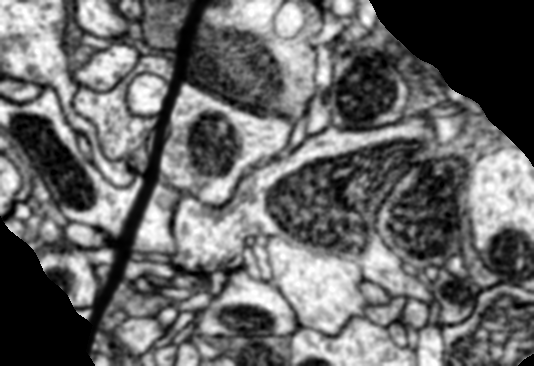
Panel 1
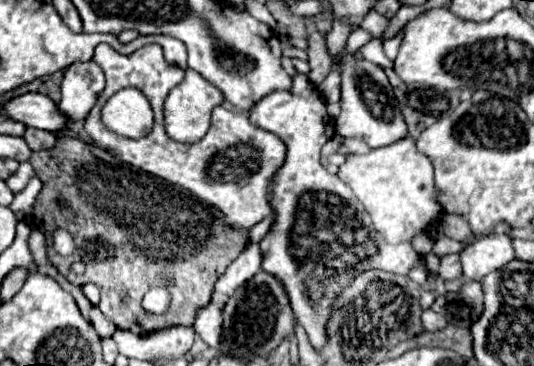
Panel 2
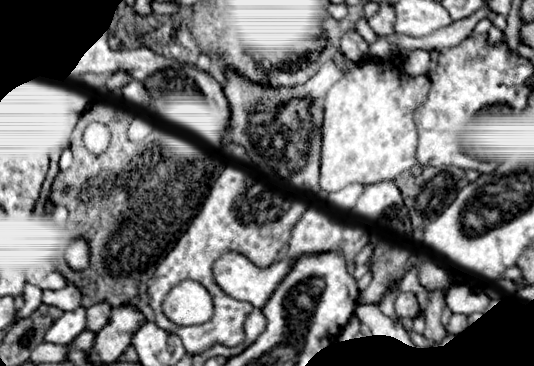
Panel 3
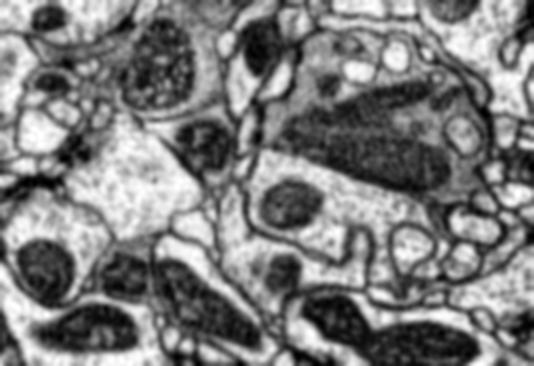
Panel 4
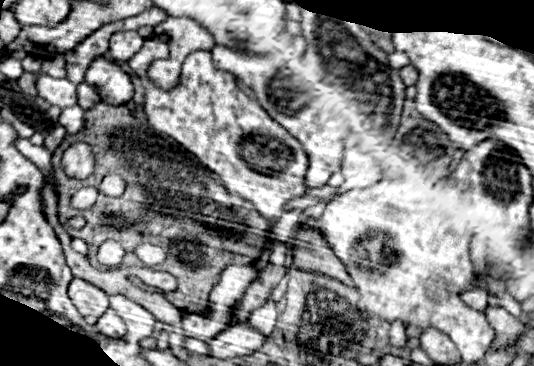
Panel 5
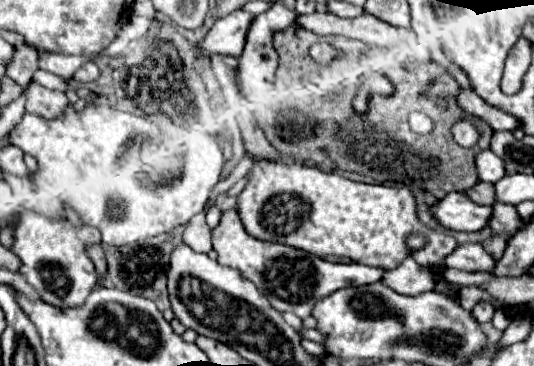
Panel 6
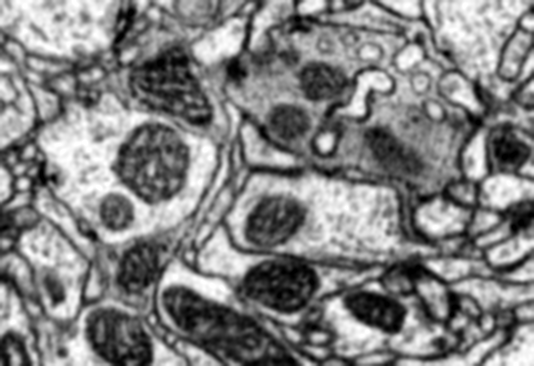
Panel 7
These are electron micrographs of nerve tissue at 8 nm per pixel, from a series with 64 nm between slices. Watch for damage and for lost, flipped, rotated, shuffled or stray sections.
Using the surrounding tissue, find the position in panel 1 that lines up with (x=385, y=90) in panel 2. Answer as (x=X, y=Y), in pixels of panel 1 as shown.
(x=230, y=329)

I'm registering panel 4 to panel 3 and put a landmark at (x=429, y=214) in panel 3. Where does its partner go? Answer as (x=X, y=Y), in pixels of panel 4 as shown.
(x=136, y=293)

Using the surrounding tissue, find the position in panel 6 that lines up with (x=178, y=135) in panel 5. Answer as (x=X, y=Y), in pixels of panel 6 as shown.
(x=381, y=190)

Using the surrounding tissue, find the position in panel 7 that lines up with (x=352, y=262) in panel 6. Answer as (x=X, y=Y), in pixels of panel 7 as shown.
(x=345, y=267)

